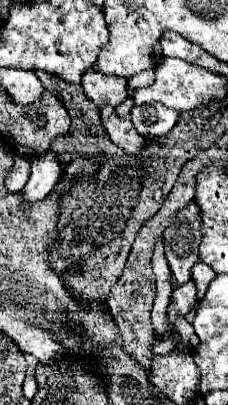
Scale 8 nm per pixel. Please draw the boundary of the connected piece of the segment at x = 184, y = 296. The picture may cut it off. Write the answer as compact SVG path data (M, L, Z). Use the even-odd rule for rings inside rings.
M188 281L184 285L178 285L172 293L170 303L170 323L176 321L176 317L184 317L196 303L196 287L194 281Z

